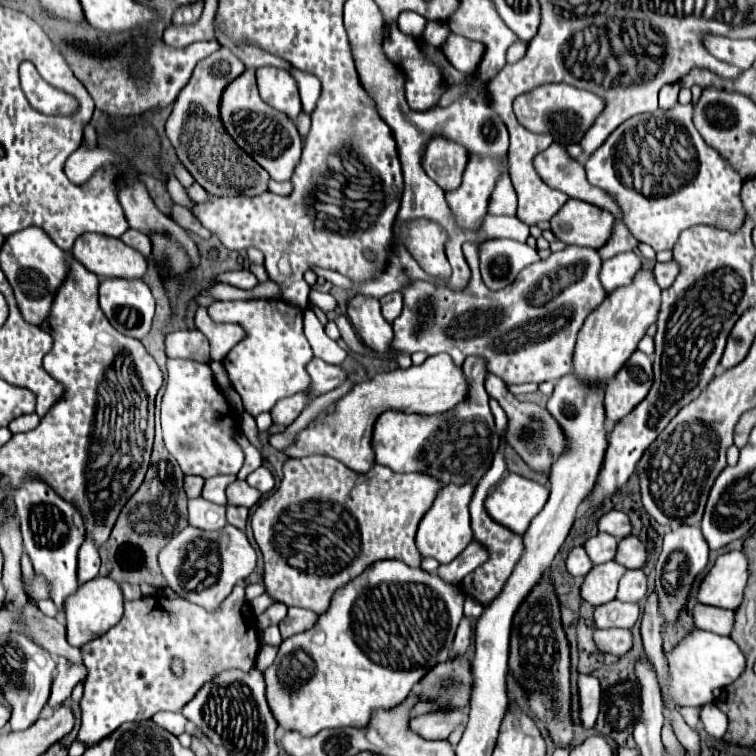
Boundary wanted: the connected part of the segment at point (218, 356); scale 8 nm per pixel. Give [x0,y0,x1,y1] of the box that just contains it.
[194,307,244,361]

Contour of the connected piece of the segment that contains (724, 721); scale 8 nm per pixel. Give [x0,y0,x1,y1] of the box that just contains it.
[700,703,728,737]

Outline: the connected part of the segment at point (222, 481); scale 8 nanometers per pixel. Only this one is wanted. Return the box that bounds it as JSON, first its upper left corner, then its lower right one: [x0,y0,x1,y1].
[202,475,236,505]

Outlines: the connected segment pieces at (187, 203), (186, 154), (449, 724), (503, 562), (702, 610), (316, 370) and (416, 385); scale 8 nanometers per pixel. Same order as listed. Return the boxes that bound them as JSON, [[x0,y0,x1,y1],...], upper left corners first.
[[166,174,193,209],[166,47,270,195],[410,711,464,739],[470,399,524,607],[694,605,734,635],[306,357,346,399],[284,355,470,473]]

